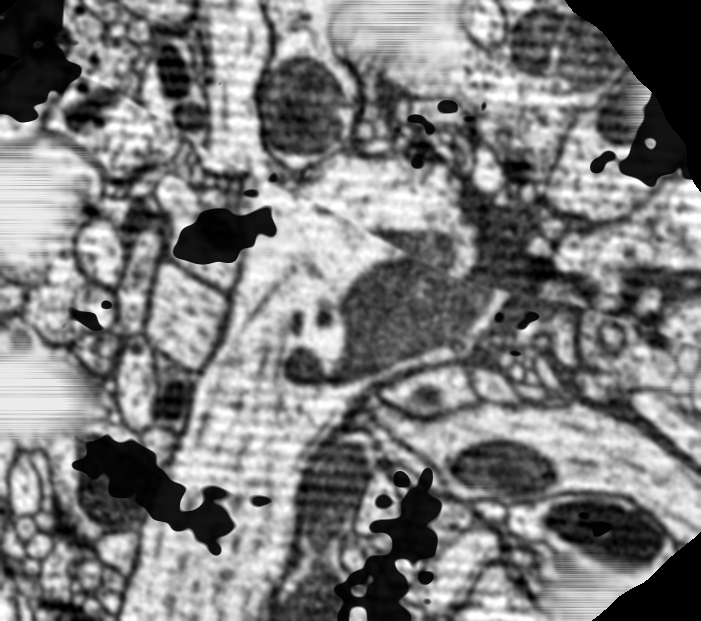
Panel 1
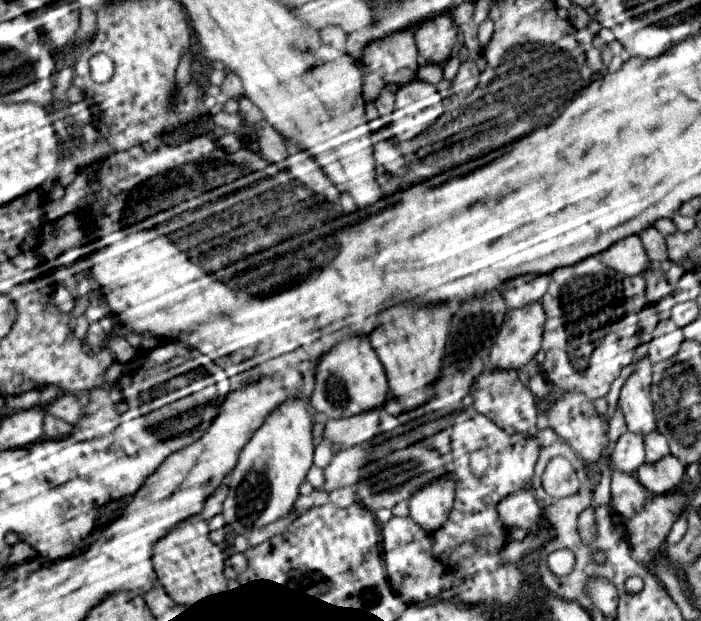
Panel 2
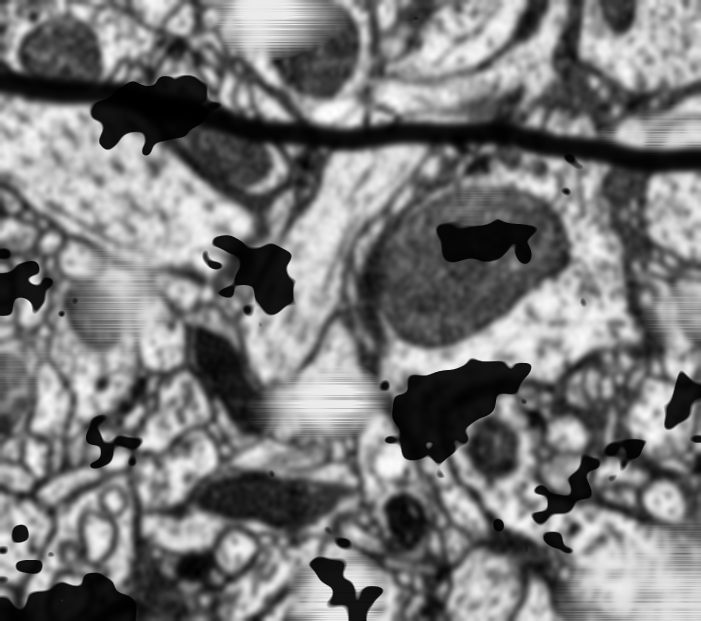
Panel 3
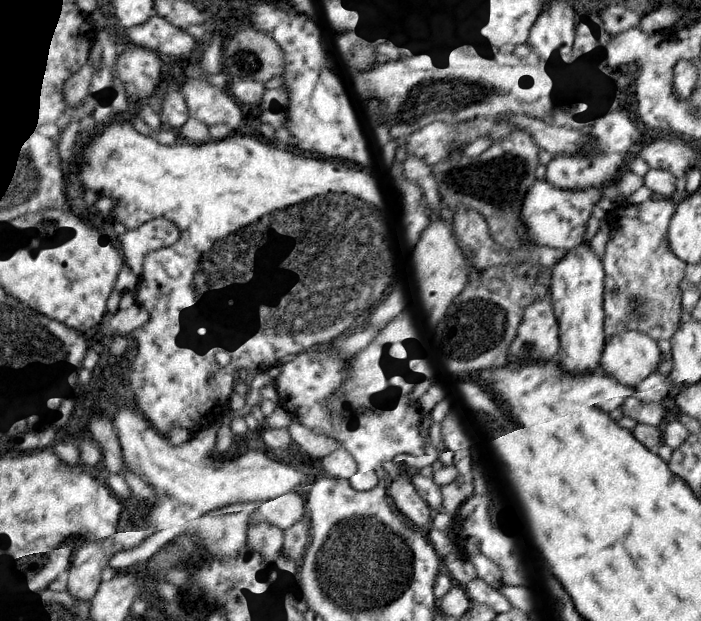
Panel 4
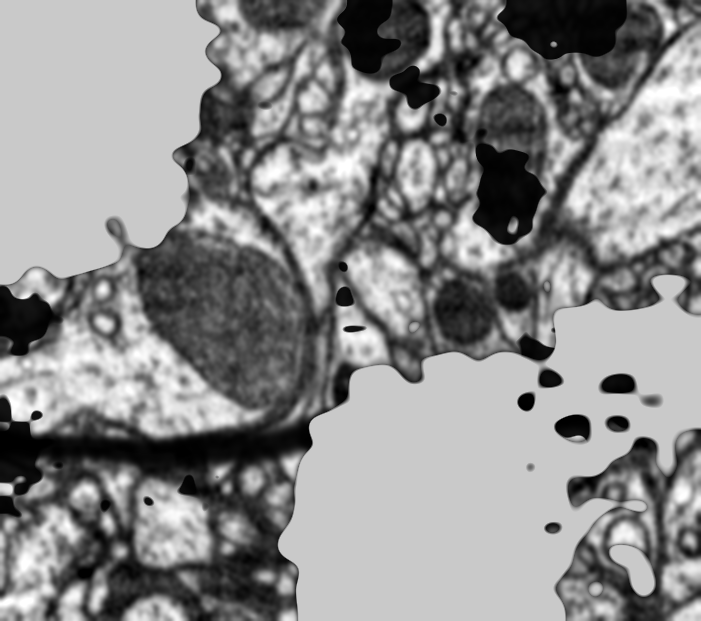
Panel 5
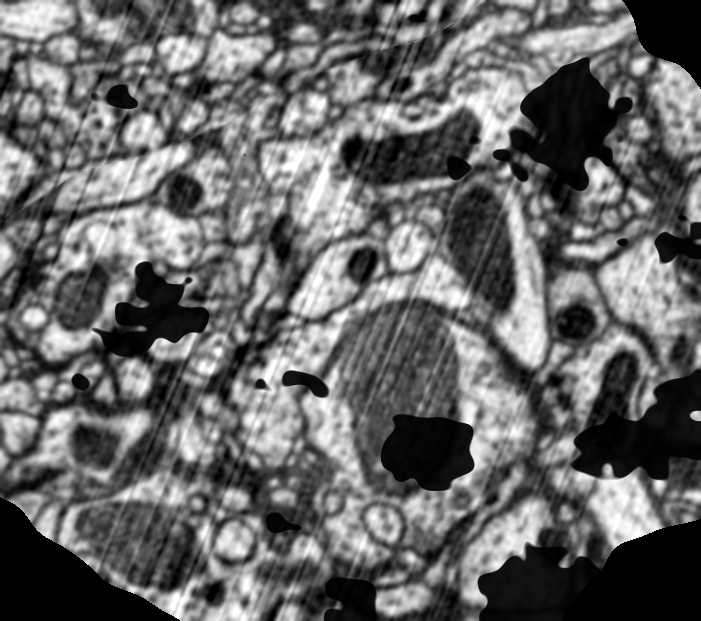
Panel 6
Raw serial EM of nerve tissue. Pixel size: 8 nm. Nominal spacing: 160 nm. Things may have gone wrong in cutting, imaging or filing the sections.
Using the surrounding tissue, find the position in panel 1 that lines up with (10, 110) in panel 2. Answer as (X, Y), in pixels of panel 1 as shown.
(620, 200)

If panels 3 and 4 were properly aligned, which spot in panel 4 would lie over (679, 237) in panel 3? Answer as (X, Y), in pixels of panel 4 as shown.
(79, 256)

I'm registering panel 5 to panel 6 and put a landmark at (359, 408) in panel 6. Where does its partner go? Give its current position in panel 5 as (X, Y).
(241, 263)

